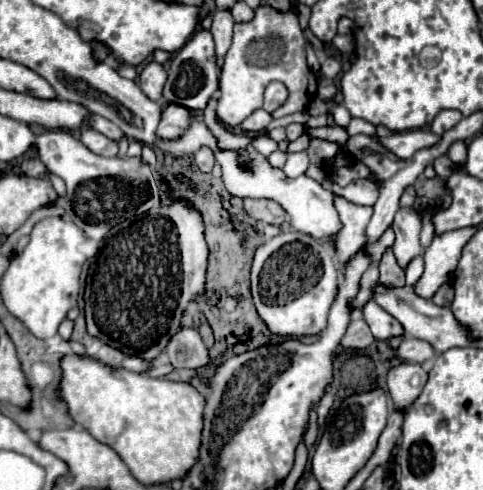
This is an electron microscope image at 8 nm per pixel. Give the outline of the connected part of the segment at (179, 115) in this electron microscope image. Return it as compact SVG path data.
M168 104L166 108L162 108L158 136L162 140L178 140L190 126L190 120L192 112L188 108L182 108L180 104Z

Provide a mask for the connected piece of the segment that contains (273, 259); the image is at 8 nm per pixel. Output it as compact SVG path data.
M284 232L256 250L252 296L260 318L278 336L314 336L326 330L328 312L338 294L338 270L330 248L304 232Z

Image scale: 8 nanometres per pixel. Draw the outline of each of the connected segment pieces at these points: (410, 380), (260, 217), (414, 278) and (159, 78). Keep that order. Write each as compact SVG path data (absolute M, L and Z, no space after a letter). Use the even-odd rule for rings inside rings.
M400 364L388 372L388 390L390 398L394 400L396 410L406 410L422 392L428 374L422 370L420 364Z
M244 200L244 210L250 218L266 224L282 224L286 220L284 208L274 200Z
M422 256L414 258L408 264L408 268L406 268L406 284L408 286L414 286L420 280L420 276L422 276Z
M148 62L140 72L140 88L150 100L162 98L162 88L166 84L166 70L158 62Z

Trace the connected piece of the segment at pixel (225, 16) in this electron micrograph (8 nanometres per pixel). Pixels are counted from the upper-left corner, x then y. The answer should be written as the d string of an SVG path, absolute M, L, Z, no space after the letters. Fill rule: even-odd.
M228 10L214 12L214 22L212 22L210 32L212 32L214 42L216 42L216 66L218 68L222 68L222 60L230 48L232 26L234 26L234 20L232 20L232 14Z

